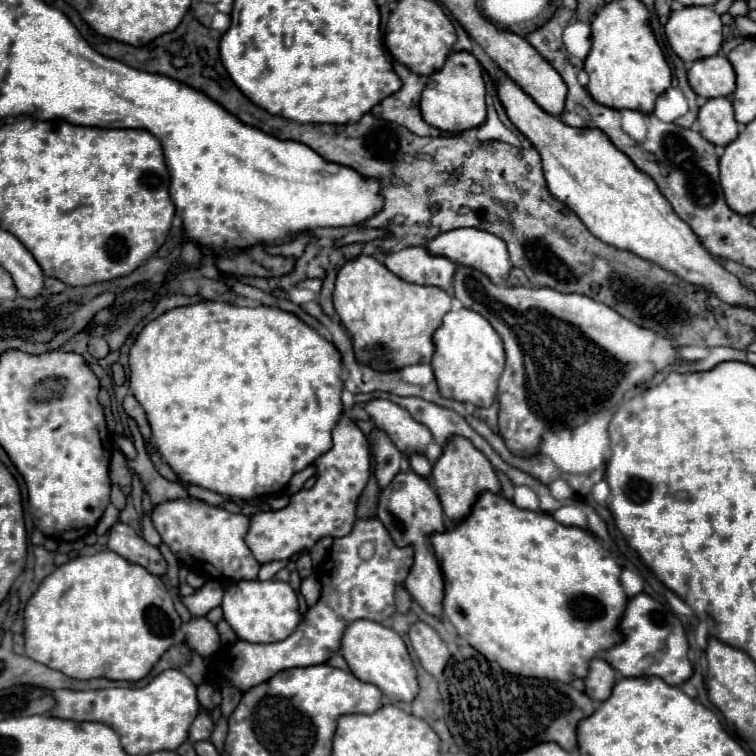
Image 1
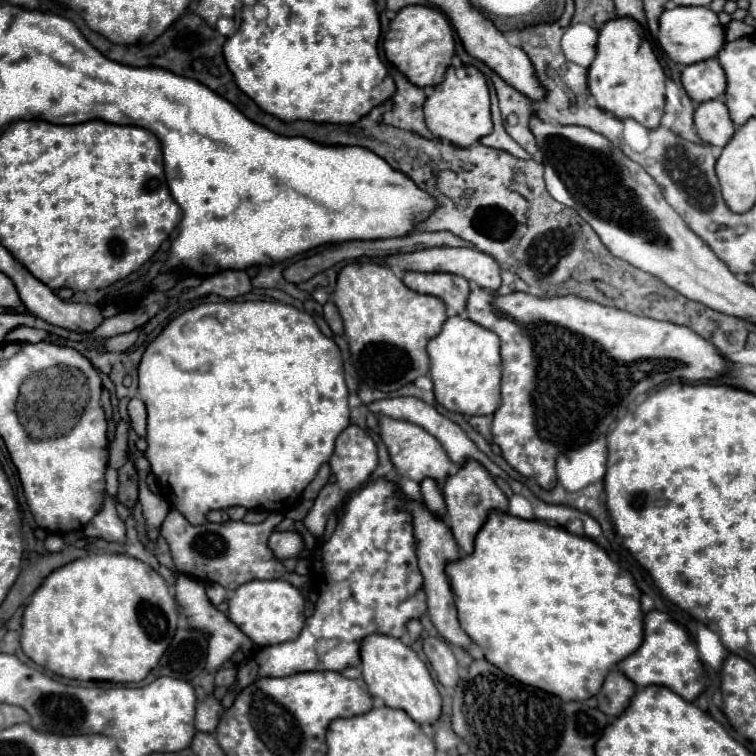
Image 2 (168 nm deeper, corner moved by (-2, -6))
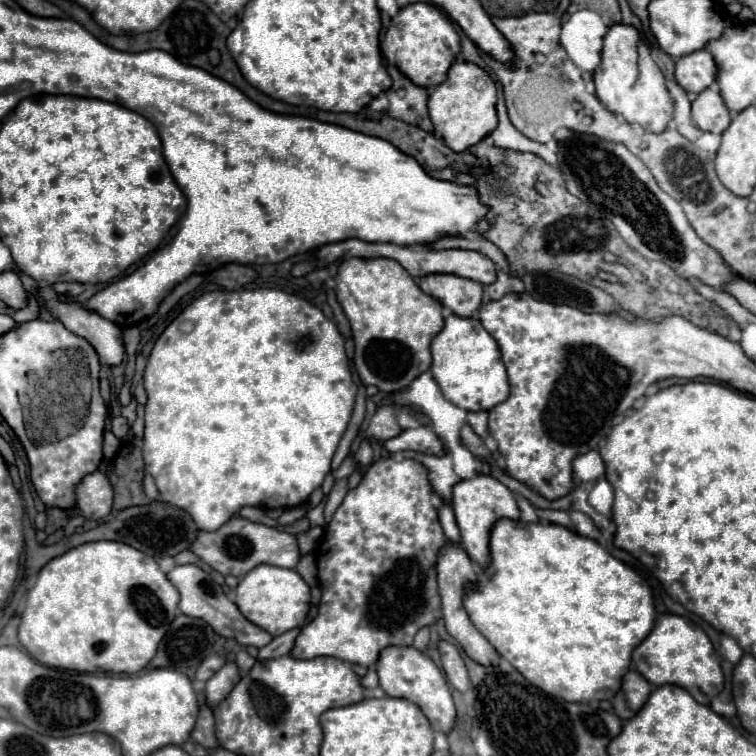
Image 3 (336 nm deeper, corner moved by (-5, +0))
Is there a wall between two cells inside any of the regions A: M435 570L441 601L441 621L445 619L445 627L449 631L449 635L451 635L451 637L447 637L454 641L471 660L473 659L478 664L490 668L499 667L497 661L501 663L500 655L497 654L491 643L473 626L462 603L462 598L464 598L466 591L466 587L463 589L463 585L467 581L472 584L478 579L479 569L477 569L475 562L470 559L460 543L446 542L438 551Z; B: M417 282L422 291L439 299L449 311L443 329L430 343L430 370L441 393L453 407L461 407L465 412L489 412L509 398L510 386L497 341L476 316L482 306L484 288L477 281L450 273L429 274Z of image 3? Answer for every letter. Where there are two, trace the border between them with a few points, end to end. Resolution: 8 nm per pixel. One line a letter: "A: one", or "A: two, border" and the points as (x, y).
A: one
B: two, border (449, 313), (466, 317), (475, 316)

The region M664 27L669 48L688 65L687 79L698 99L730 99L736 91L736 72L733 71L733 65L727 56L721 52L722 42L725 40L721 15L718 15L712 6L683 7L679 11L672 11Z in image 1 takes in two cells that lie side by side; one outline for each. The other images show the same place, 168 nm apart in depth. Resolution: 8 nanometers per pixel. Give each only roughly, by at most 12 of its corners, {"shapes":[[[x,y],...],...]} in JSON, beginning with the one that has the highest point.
{"shapes":[[[712,6],[674,10],[664,27],[686,65],[718,55],[725,40]],[[722,52],[688,65],[700,100],[730,99],[736,72]]]}

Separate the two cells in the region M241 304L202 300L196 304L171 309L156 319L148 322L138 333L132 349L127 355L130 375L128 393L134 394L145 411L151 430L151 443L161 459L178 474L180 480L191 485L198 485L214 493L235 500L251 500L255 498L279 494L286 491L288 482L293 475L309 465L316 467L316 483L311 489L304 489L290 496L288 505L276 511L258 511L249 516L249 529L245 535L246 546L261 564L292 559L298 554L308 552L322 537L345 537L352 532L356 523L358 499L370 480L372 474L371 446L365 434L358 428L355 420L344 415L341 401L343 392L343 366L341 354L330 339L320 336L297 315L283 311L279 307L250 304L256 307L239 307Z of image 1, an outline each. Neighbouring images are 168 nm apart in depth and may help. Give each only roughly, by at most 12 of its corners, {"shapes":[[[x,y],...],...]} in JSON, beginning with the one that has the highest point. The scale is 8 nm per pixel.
{"shapes":[[[279,307],[148,322],[128,393],[180,480],[286,491],[341,354]],[[342,415],[316,483],[249,516],[261,564],[345,537],[372,474],[371,446]]]}

